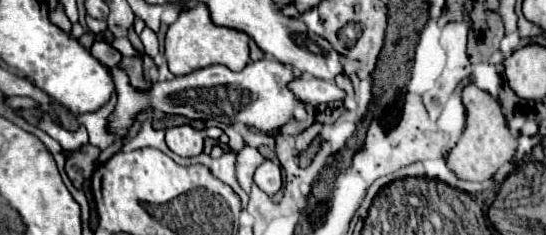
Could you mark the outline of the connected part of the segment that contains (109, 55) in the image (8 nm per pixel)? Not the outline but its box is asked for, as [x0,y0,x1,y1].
[90,41,122,69]

